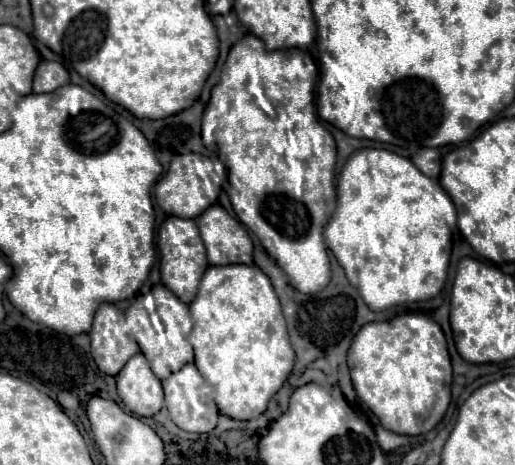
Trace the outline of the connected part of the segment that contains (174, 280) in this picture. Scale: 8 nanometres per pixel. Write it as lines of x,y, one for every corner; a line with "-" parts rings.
169,216
157,234
157,248
161,254
161,282
185,304
189,304
199,288
199,280
203,276
203,272
207,270
207,254
205,254
205,246
203,240
199,236
199,228
193,220
187,218
177,218
177,216

